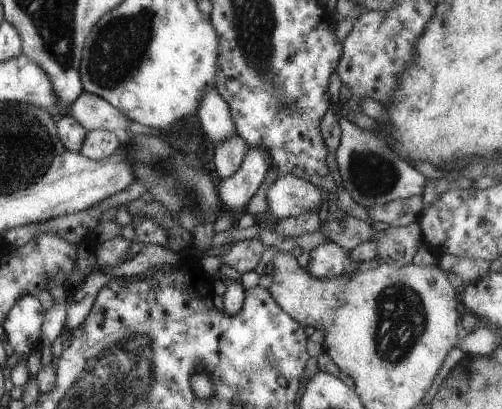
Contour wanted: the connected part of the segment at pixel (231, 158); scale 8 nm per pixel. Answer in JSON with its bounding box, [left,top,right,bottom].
[214,134,248,180]

